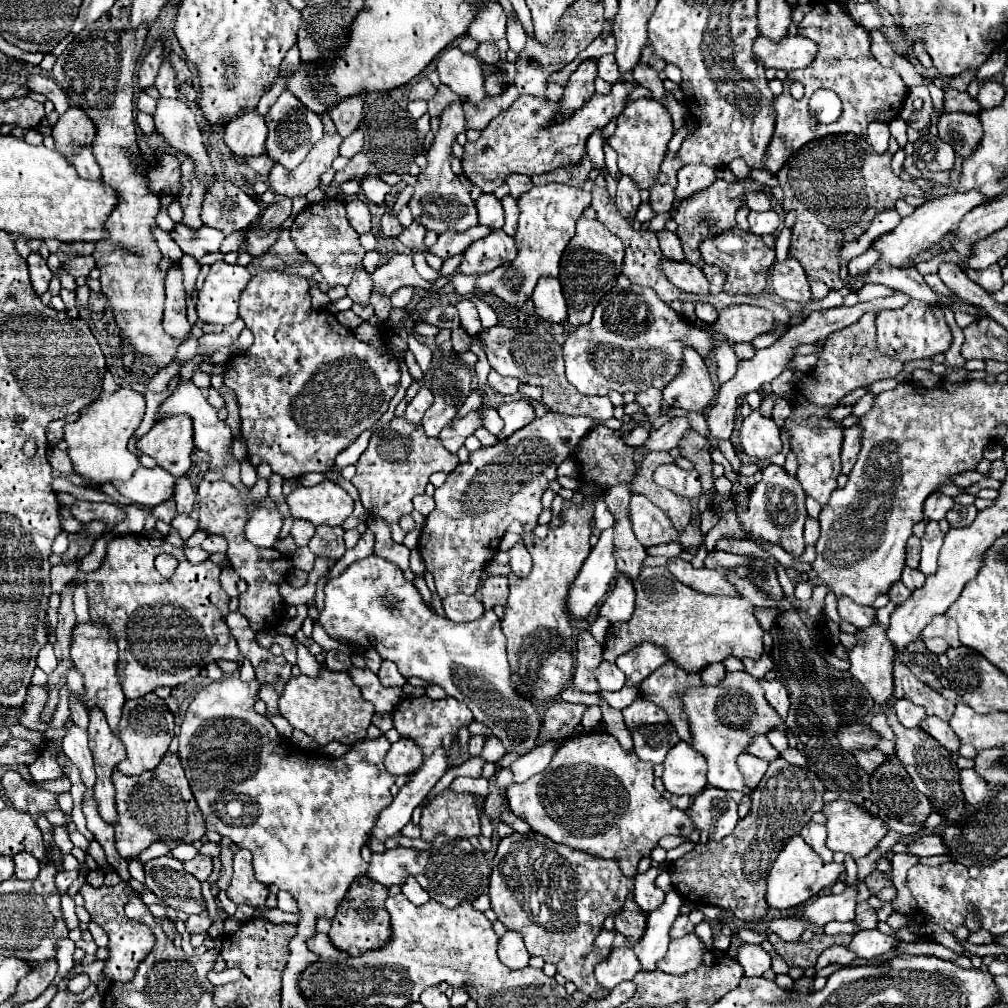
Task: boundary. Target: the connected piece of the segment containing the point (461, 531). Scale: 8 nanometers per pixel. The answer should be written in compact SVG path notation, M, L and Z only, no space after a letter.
M549 411L545 417L535 419L527 427L515 431L511 437L497 441L493 447L481 447L473 451L467 463L459 463L457 469L447 475L447 481L439 489L435 489L435 511L431 511L431 515L427 517L417 547L427 571L435 579L439 597L445 599L453 593L475 595L485 565L495 557L499 541L513 521L519 521L525 533L531 533L535 529L543 509L541 495L557 477L557 465L571 455L581 437L585 437L585 433L589 433L593 427L595 421L591 417L569 417Z

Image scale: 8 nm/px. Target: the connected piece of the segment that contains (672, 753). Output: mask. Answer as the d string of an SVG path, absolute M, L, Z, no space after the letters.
M679 741L669 749L665 759L663 783L669 793L675 795L697 795L707 785L705 757L685 741Z

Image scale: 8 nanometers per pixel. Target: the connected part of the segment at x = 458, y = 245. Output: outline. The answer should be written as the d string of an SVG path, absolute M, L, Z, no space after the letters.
M477 225L465 233L453 233L453 231L447 231L443 235L439 235L437 243L433 247L429 247L427 251L441 257L441 259L449 259L457 253L463 253L473 241L481 239L481 237L487 237L489 233L493 233L493 229L489 227L483 227L483 225Z

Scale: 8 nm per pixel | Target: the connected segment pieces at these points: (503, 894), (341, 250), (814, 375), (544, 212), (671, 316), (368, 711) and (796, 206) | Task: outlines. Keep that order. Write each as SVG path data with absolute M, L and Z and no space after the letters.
M511 833L509 837L501 839L491 869L493 873L489 883L489 897L491 909L497 913L497 919L509 931L521 931L527 951L531 955L543 957L547 963L553 963L557 967L557 973L561 973L567 981L573 981L579 991L593 999L607 997L609 991L595 981L593 969L597 961L603 961L603 957L609 955L609 949L607 953L605 949L597 949L595 937L601 931L603 919L617 911L621 907L621 899L625 899L633 889L633 879L625 877L619 871L617 861L599 859L567 845L557 845L555 841L549 841L549 837L543 837L539 833Z
M327 199L321 203L309 205L305 211L301 211L291 225L291 239L299 247L299 251L305 253L309 261L313 261L319 267L329 287L335 287L335 285L347 287L353 277L353 271L363 269L361 261L365 257L365 249L359 243L357 231L351 229L345 217L345 203L339 199Z
M865 313L857 323L841 329L839 333L829 335L823 351L819 353L817 365L805 375L799 391L793 395L793 413L785 419L781 431L791 439L791 451L797 455L799 469L797 479L803 491L813 497L819 505L827 505L831 493L837 489L837 477L841 473L841 441L843 429L837 421L829 417L829 411L835 409L845 395L857 387L867 387L875 381L897 377L903 369L903 363L891 357L883 357L877 351L875 339L875 313Z
M549 183L543 187L533 187L525 195L519 197L519 229L517 229L517 257L487 275L481 275L475 281L475 291L493 293L501 297L511 307L521 307L531 299L531 293L539 281L539 277L557 277L559 261L567 247L567 243L575 235L575 223L583 215L583 211L591 205L591 193L585 189L577 189L571 185Z
M629 285L627 289L613 287L597 305L593 319L587 325L575 327L567 335L567 341L563 345L567 381L575 385L583 395L607 395L611 389L619 393L641 393L649 387L663 389L669 385L669 381L673 381L673 377L677 377L677 371L681 371L681 355L685 351L685 345L707 359L715 349L715 339L709 331L681 319L665 301L657 297L657 293L653 293L653 289L641 285Z
M321 671L317 679L307 675L291 677L279 699L279 711L295 729L307 733L319 745L327 745L331 741L351 745L365 739L367 727L371 725L371 717L375 713L373 705L363 699L353 679L347 673L335 671Z
M841 133L841 135L829 135L827 139L815 139L807 145L803 145L777 173L779 185L785 193L783 209L785 211L797 211L797 221L793 225L793 237L791 237L791 255L803 265L807 277L823 281L829 289L841 289L843 281L839 277L839 257L841 245L855 241L869 229L873 217L885 209L893 209L897 199L903 199L907 195L921 195L921 189L917 189L915 183L903 181L899 175L891 169L891 153L885 151L883 155L873 153L873 147L865 141L865 137L857 137L853 133Z

